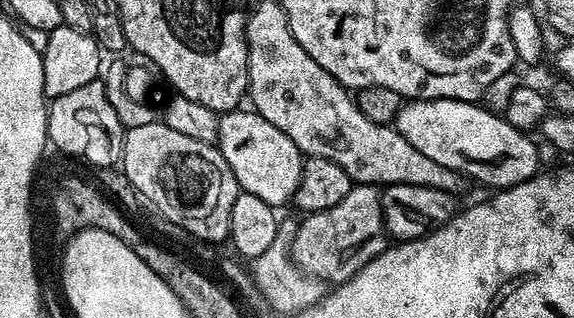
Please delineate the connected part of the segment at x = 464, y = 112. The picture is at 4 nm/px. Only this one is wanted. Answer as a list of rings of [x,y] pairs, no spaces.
[[[449,98],[413,100],[399,109],[394,127],[425,158],[449,166],[449,170],[468,181],[488,184],[491,190],[512,188],[540,171],[539,148],[527,137],[530,135],[522,128],[514,128],[506,115],[491,112],[479,102]]]

